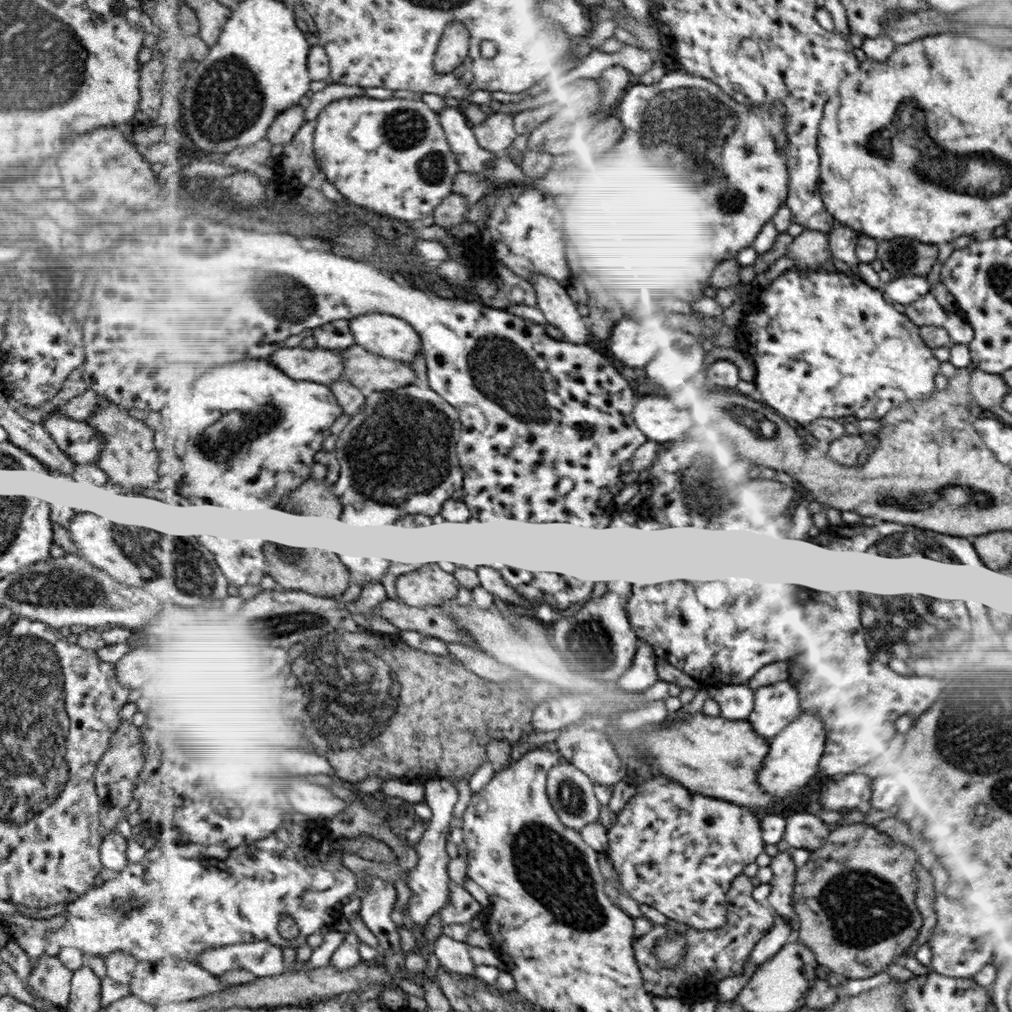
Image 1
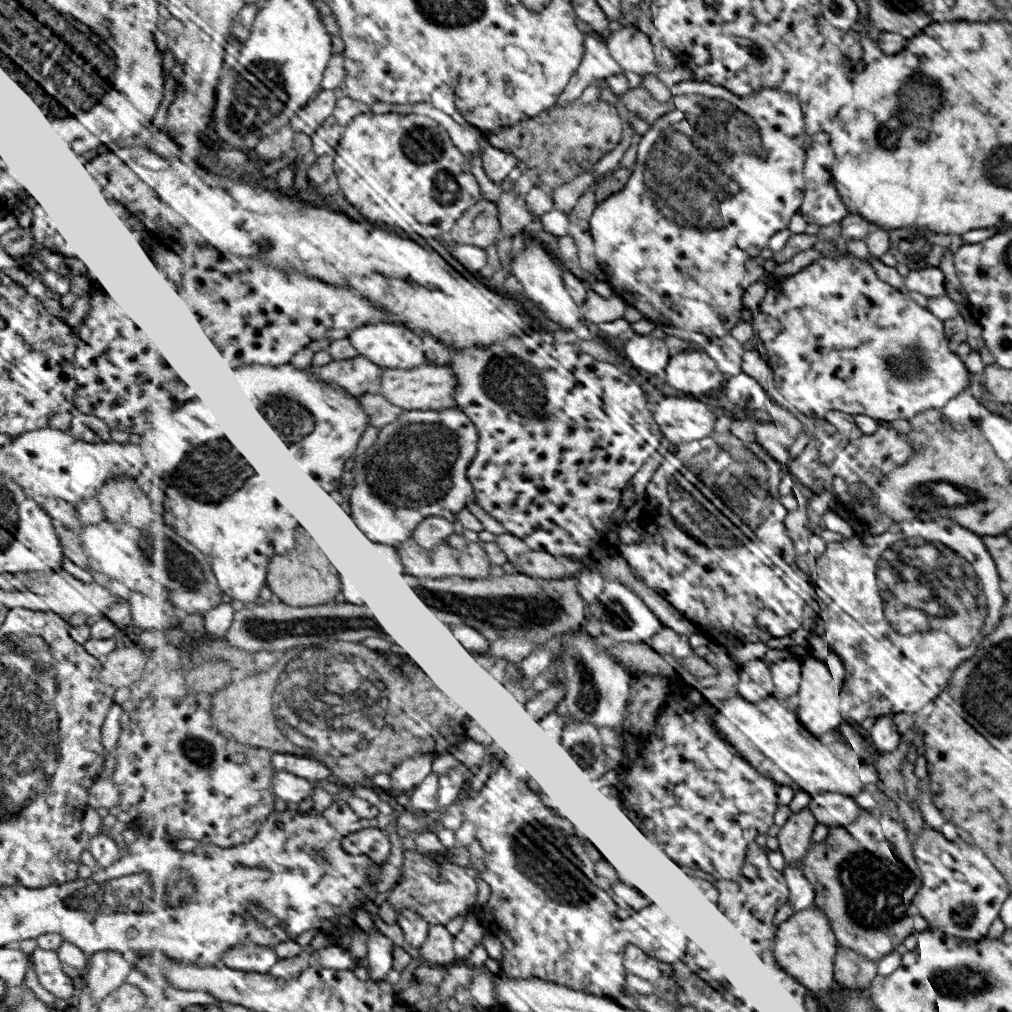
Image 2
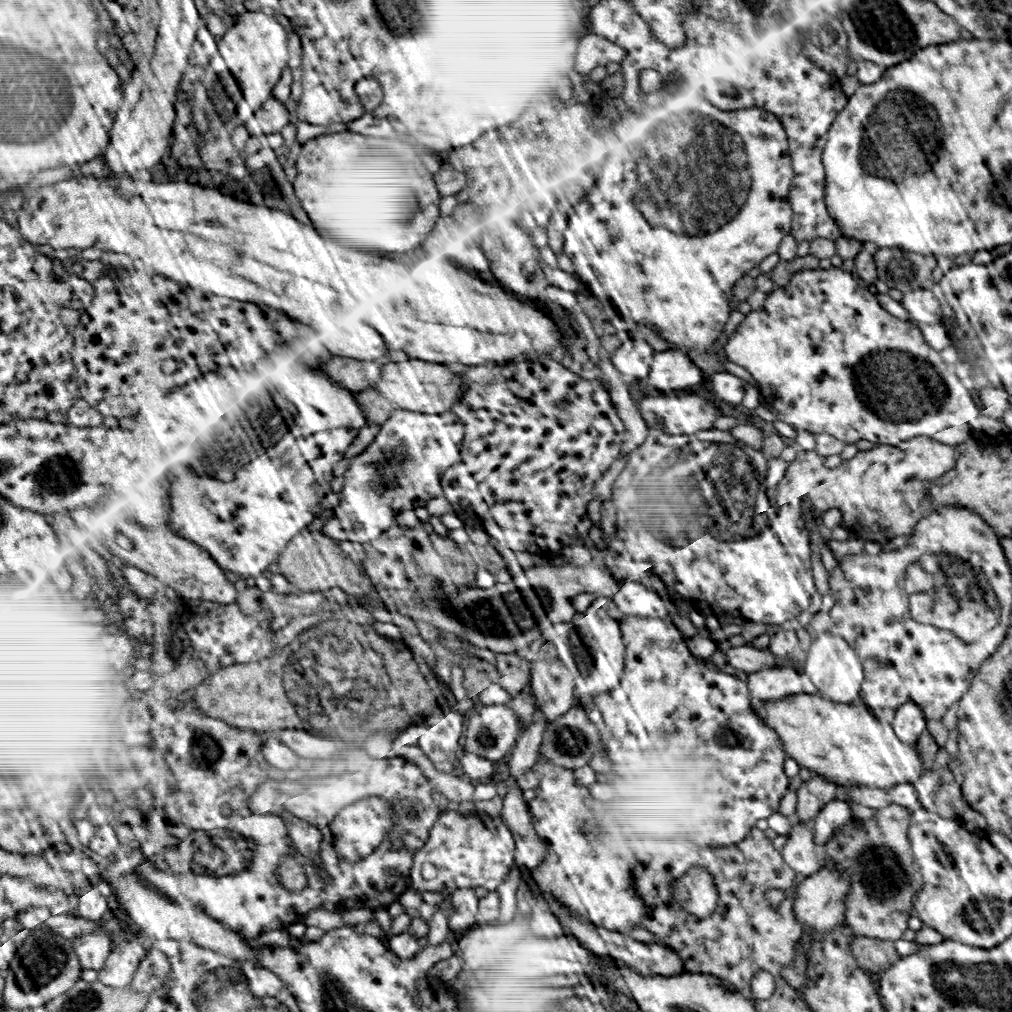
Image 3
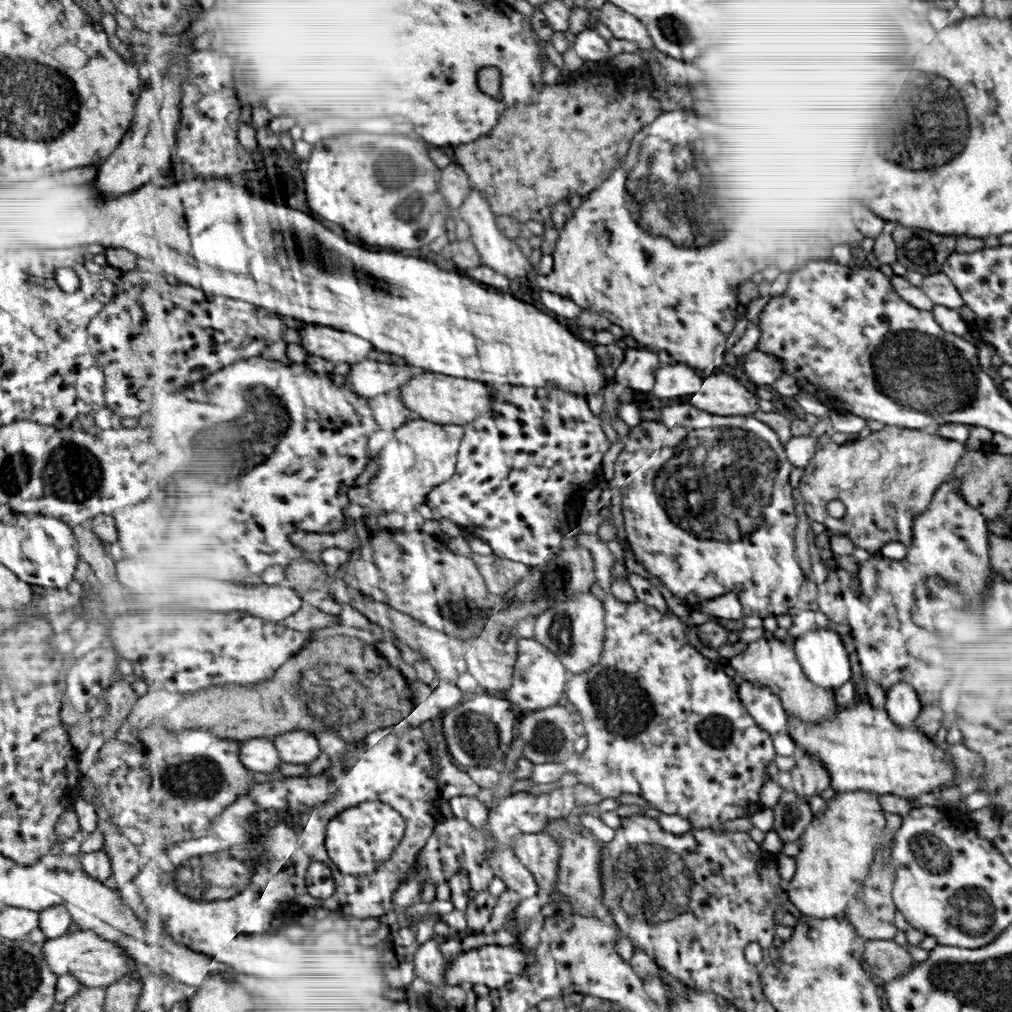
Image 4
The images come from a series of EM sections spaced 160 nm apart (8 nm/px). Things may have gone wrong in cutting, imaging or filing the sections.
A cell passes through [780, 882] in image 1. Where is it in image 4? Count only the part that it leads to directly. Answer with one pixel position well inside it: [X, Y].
[811, 778]

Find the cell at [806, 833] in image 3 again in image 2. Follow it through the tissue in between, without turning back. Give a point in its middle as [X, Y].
[803, 896]

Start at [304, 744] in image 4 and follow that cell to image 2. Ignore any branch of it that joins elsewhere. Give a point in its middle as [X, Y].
[306, 768]

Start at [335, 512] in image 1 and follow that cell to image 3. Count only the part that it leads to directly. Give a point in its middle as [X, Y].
[312, 562]

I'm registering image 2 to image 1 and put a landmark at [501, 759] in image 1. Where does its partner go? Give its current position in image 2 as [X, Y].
[489, 753]

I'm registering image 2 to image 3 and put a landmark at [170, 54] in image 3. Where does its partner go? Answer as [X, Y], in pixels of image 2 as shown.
[217, 32]

